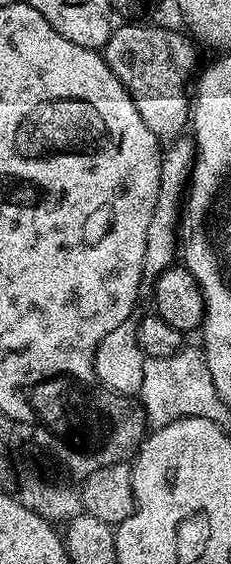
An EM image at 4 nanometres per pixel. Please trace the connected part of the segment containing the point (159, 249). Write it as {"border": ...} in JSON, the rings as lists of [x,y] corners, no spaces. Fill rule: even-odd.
{"border":[[[180,135],[168,145],[171,146],[163,149],[157,207],[153,207],[153,219],[149,222],[149,239],[145,239],[143,279],[147,283],[154,282],[156,277],[176,264],[177,226],[181,221],[181,206],[191,179],[191,168],[195,166],[195,143],[190,136]]]}

